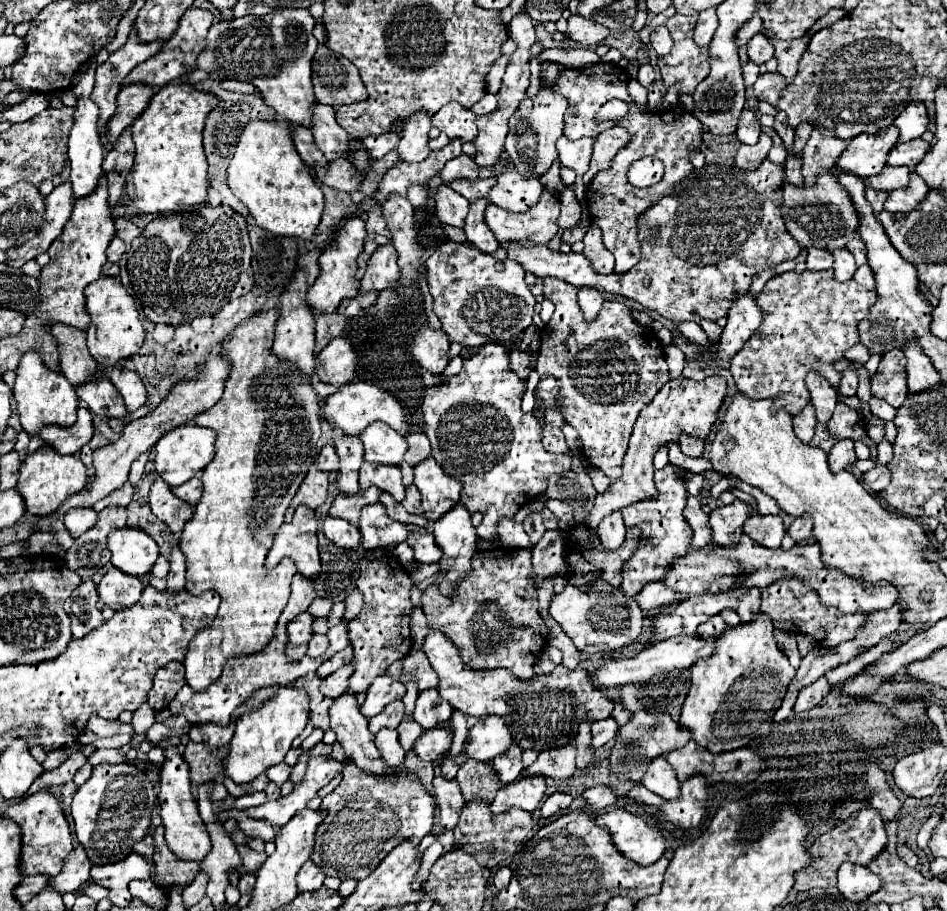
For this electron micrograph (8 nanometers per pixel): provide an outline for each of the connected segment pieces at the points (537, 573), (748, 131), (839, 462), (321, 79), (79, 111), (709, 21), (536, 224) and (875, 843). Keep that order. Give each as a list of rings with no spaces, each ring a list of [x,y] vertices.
[[[560,529],[546,531],[540,543],[532,549],[532,571],[530,577],[538,587],[550,577],[566,573],[564,563],[564,533]]]
[[[744,109],[740,115],[740,121],[738,121],[738,131],[736,131],[738,141],[740,143],[756,143],[760,131],[762,131],[762,127],[760,127],[754,111]]]
[[[842,439],[838,441],[832,451],[828,453],[828,465],[832,473],[838,473],[842,469],[848,469],[850,465],[854,465],[856,455],[854,455],[854,441],[852,439]]]
[[[320,45],[312,61],[312,83],[316,101],[324,105],[350,105],[368,99],[366,87],[360,81],[358,69],[344,57],[332,55],[326,45]]]
[[[86,63],[86,67],[82,67],[82,71],[74,77],[74,83],[72,83],[72,91],[78,97],[78,105],[76,105],[76,113],[74,113],[76,121],[74,121],[74,127],[70,131],[70,141],[68,141],[68,157],[70,157],[70,165],[72,165],[74,199],[82,199],[82,197],[90,195],[98,187],[98,179],[102,177],[104,147],[100,143],[98,129],[96,129],[98,107],[90,99],[90,93],[92,93],[92,87],[94,87],[94,69],[96,69],[96,63]]]
[[[706,9],[700,13],[698,17],[698,25],[694,29],[694,41],[698,45],[708,45],[714,37],[714,31],[718,27],[718,19],[716,19],[716,9]]]
[[[544,191],[540,203],[526,213],[508,213],[490,203],[486,207],[484,221],[500,245],[508,243],[546,245],[558,231],[556,225],[558,215],[560,215],[558,197]]]
[[[864,807],[854,819],[842,821],[836,829],[830,829],[824,833],[812,847],[809,852],[812,855],[812,863],[796,873],[796,891],[808,891],[814,887],[834,887],[836,885],[836,873],[838,865],[844,861],[856,863],[856,865],[870,865],[888,845],[888,835],[884,829],[882,819],[878,819],[878,811],[872,807]]]

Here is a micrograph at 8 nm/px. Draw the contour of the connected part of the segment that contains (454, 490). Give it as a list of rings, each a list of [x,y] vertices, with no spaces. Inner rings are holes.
[[[434,459],[414,469],[414,485],[422,493],[422,517],[428,521],[438,521],[460,501],[462,483],[448,477]]]

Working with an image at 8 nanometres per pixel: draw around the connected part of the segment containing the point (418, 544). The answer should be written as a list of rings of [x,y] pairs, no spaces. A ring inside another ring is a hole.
[[[410,533],[406,543],[414,549],[416,563],[438,563],[442,559],[442,551],[438,551],[438,545],[434,543],[434,537],[430,533],[426,535]]]

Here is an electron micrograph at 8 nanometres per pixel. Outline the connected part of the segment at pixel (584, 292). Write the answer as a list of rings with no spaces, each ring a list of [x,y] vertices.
[[[582,287],[578,291],[578,303],[580,303],[580,311],[582,311],[584,319],[594,321],[598,317],[598,311],[600,311],[602,303],[604,303],[604,297],[594,287]]]

